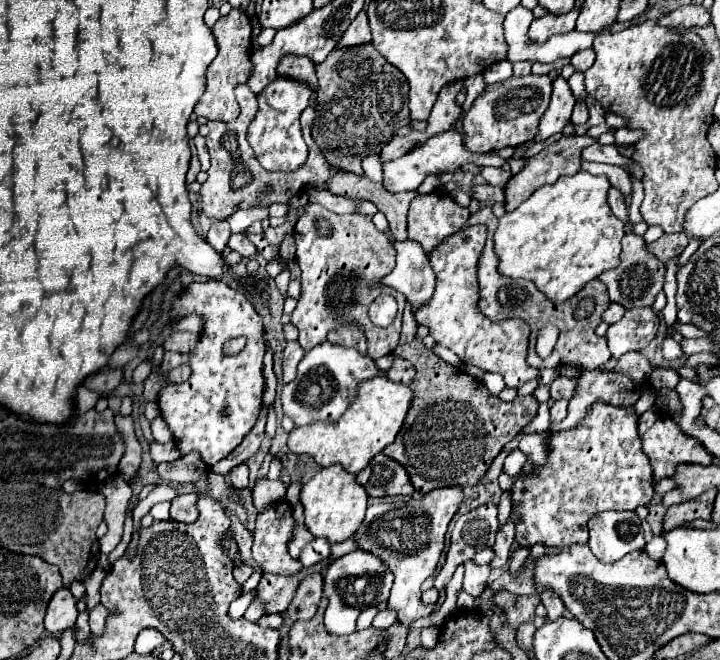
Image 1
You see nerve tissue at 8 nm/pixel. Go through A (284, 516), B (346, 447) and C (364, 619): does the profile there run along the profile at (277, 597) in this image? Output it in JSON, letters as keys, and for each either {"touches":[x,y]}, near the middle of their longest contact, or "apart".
{"A":{"touches":[282,574]},"B":"apart","C":"apart"}

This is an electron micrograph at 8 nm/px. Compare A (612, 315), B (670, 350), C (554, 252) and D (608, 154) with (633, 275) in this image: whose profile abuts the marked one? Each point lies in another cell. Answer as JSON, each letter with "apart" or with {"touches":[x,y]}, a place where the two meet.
{"A":{"touches":[619,304]},"B":"apart","C":{"touches":[619,259]},"D":"apart"}

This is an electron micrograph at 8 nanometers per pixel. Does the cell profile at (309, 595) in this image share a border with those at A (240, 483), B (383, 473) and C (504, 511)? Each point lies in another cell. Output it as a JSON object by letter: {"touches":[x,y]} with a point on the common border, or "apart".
{"A":"apart","B":"apart","C":"apart"}

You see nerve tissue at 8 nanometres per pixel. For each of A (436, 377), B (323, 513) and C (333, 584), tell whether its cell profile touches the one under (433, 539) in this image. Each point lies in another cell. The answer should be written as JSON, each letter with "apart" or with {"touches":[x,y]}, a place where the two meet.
{"A":{"touches":[443,487]},"B":{"touches":[362,521]},"C":{"touches":[383,566]}}

